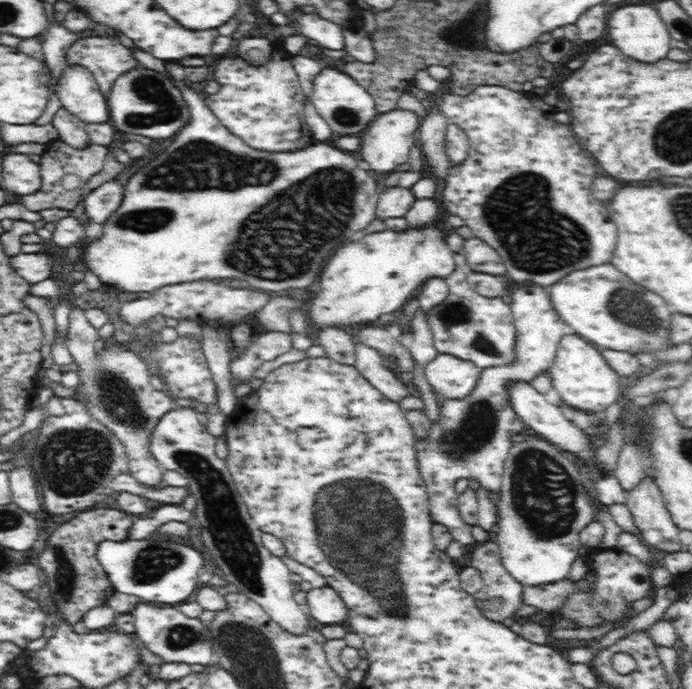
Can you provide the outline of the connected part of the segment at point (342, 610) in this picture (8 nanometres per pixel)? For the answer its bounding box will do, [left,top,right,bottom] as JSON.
[305,585,348,625]

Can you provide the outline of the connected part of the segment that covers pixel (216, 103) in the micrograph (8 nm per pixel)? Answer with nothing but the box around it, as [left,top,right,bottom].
[206,46,313,152]

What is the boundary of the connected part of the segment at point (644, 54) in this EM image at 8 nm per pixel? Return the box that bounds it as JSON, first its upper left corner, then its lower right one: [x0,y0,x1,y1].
[607,6,671,62]

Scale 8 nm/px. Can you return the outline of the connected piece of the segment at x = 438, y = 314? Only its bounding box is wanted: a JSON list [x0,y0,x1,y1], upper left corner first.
[426,253,515,369]

